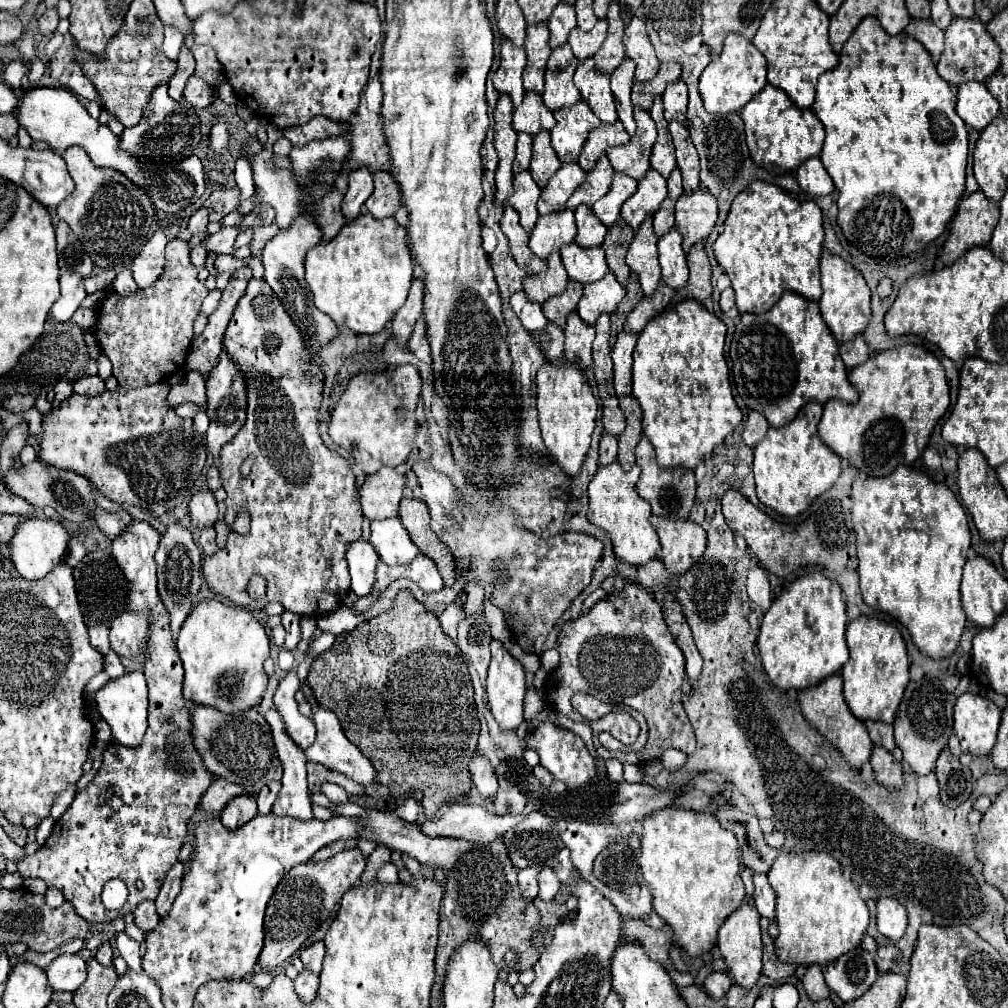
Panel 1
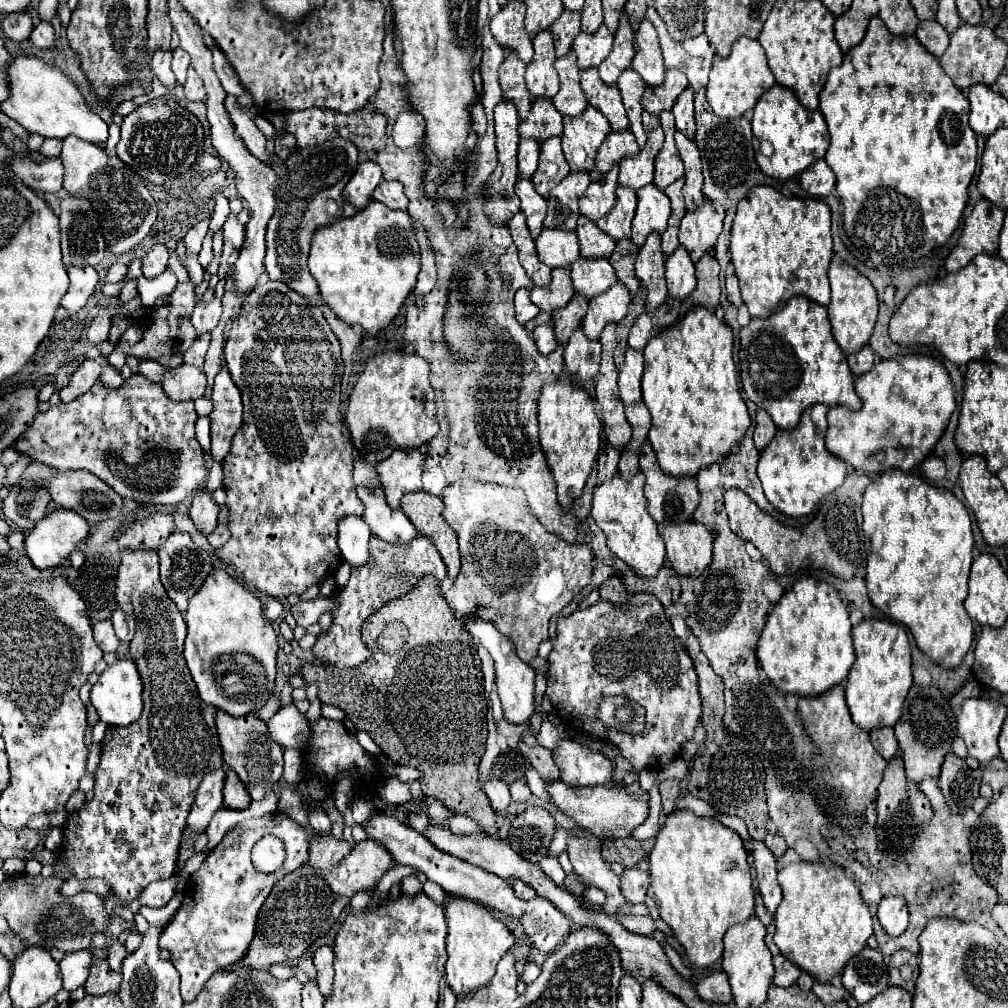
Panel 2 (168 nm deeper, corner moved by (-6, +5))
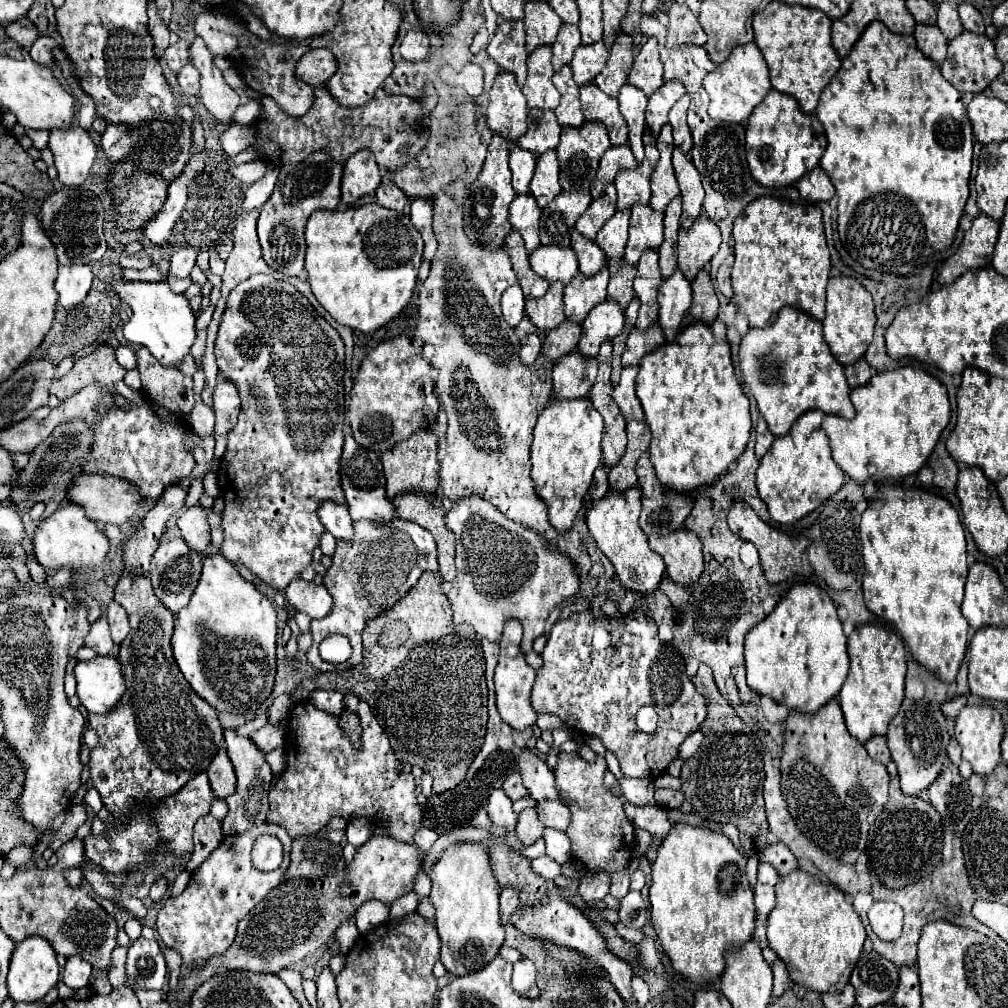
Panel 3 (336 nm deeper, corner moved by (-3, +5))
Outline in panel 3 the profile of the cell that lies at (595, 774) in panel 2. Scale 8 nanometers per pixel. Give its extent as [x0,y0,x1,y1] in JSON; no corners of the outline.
[555,753,635,875]

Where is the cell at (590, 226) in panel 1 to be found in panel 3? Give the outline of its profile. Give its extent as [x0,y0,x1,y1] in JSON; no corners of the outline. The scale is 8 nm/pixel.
[571,231,605,277]

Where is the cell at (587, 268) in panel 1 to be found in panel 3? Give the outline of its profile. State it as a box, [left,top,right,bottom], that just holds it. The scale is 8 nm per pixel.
[565,267,609,323]

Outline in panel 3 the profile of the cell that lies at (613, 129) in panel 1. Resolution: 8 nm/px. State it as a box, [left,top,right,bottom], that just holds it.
[591,145,637,199]

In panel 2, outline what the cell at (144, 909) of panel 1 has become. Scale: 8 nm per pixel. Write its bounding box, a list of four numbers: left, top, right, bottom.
[138,877,176,909]

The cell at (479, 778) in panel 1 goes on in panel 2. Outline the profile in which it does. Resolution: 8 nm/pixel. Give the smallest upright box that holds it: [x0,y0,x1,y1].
[484,779,512,811]

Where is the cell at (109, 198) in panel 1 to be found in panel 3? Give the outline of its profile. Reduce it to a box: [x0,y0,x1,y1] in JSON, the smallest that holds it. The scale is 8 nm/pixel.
[47,123,97,185]

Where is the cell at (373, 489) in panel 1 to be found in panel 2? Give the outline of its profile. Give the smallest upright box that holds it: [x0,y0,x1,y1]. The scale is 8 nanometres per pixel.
[376,449,424,509]

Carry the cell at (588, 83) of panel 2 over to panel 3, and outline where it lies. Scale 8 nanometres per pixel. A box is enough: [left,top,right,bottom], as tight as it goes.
[579,83,627,145]

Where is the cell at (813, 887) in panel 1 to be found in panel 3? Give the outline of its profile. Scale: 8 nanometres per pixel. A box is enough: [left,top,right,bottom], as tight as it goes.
[767,869,867,993]

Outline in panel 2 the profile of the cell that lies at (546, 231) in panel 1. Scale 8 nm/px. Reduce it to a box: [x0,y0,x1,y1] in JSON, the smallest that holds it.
[536,229,580,269]

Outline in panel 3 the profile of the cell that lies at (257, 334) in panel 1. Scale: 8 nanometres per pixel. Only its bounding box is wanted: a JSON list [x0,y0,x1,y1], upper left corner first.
[215,275,345,589]

